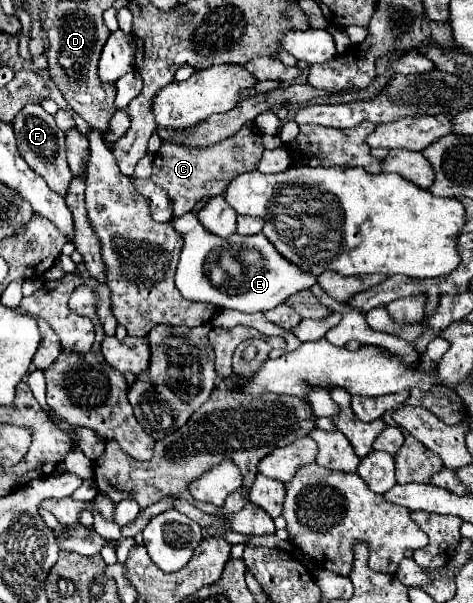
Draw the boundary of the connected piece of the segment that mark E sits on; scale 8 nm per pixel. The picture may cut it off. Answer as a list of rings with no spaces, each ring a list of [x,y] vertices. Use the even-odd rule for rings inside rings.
[[[186,213],[182,217],[174,217],[170,225],[176,233],[182,235],[184,247],[180,253],[180,261],[176,267],[176,287],[188,301],[202,301],[222,309],[236,309],[242,313],[256,313],[268,311],[286,301],[286,297],[310,289],[316,285],[316,275],[300,271],[298,265],[292,265],[288,259],[280,257],[276,247],[264,237],[264,233],[242,237],[234,233],[228,241],[220,239],[218,235],[208,233],[196,213]],[[230,243],[244,243],[246,247],[256,247],[256,259],[246,263],[242,251],[232,251]],[[220,261],[224,265],[220,265]],[[244,263],[244,265],[242,265]]]

